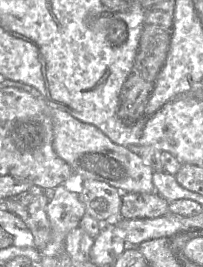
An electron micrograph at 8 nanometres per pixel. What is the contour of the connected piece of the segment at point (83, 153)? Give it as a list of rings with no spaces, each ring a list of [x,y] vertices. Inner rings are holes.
[[[52,109],[53,148],[56,154],[84,179],[102,181],[121,193],[155,193],[154,171],[129,148],[115,144],[94,125],[84,123],[71,114]]]

